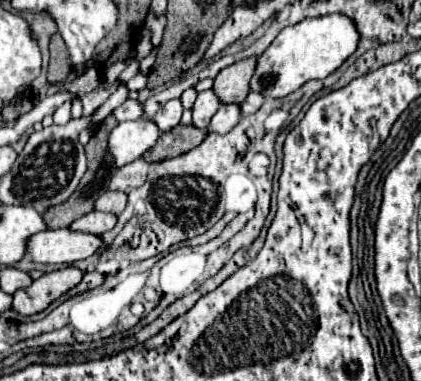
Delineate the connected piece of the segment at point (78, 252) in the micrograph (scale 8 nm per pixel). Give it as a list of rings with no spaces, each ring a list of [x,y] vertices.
[[[71,229],[41,231],[27,239],[27,255],[35,263],[71,265],[79,259],[91,257],[101,247],[101,239],[89,233],[75,233]]]

